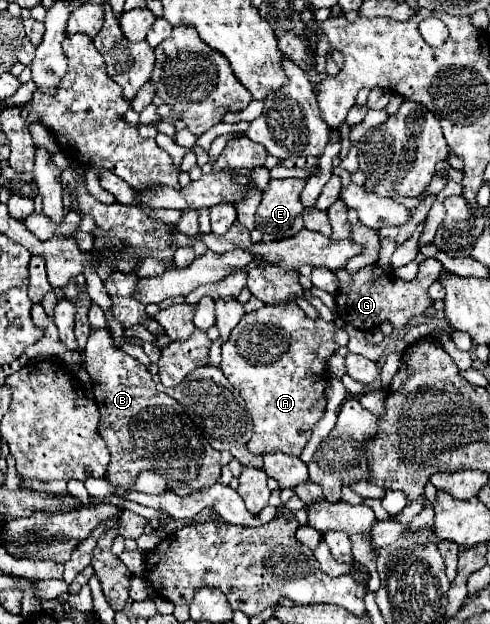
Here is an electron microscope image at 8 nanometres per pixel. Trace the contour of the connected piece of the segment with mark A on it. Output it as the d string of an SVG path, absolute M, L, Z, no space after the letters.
M280 303L280 305L264 305L260 307L258 311L254 313L248 313L242 317L242 321L238 323L238 329L234 329L234 333L230 333L230 341L226 341L222 345L222 363L220 363L220 369L224 371L224 375L228 377L230 385L244 397L244 403L246 403L246 409L252 417L252 439L248 441L248 451L250 453L256 453L256 455L266 455L266 453L276 453L276 451L282 451L286 455L292 455L292 457L298 457L302 453L302 449L306 447L310 435L312 435L312 427L324 417L324 411L326 411L326 395L324 395L324 389L328 385L328 359L336 353L336 349L340 347L336 341L334 341L334 335L336 335L336 325L332 321L324 321L324 319L310 319L296 303Z

